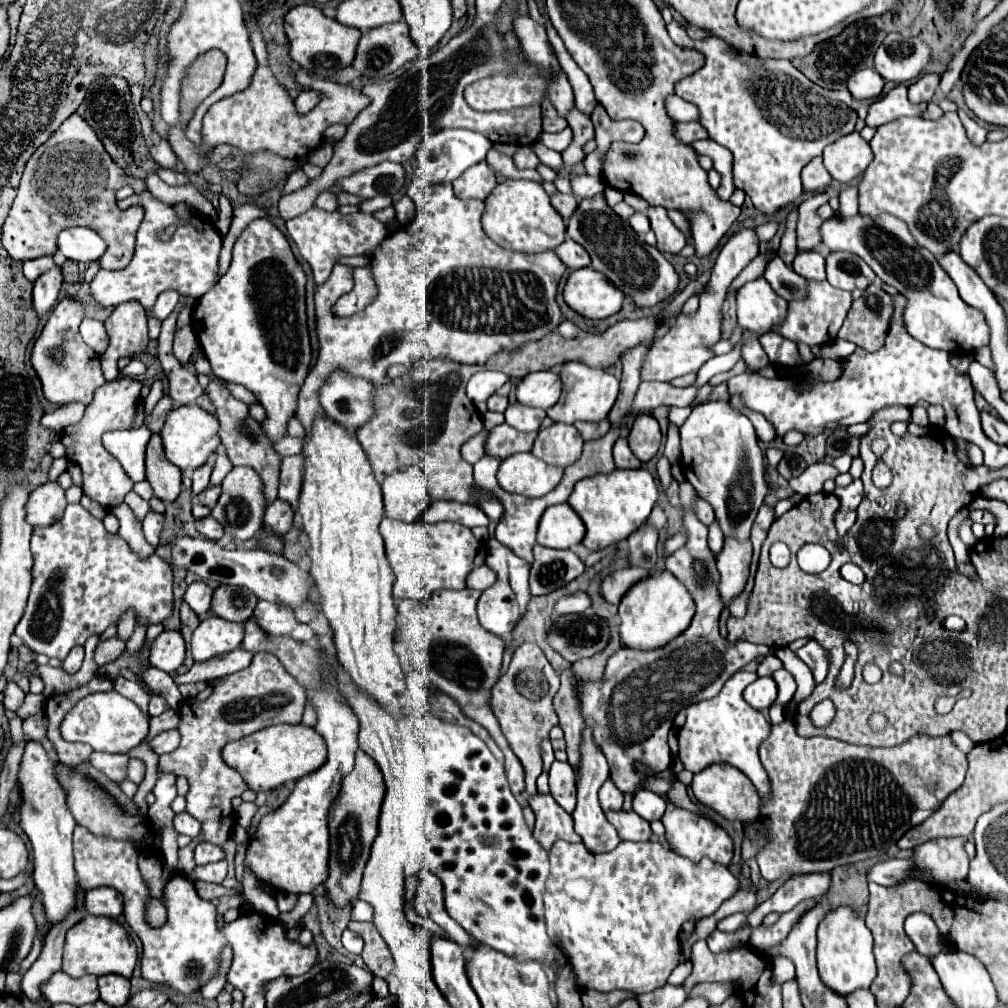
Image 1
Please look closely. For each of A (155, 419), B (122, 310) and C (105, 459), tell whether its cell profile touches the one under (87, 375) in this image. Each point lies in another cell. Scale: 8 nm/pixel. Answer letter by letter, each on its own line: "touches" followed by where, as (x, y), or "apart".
A: apart
B: touches (101, 369)
C: touches (95, 392)

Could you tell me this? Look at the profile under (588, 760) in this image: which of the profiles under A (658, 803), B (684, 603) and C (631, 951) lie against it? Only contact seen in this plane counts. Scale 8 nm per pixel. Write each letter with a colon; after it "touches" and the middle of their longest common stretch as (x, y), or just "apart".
A: apart
B: apart
C: touches (601, 852)

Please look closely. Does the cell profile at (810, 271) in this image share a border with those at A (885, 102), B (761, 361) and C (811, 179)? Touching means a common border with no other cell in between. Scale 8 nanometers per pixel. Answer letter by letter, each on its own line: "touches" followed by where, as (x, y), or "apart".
A: apart
B: apart
C: apart

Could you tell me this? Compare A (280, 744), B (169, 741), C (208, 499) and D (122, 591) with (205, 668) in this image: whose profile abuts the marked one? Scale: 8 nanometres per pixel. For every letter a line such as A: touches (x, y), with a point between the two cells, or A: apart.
A: apart
B: apart
C: apart
D: apart

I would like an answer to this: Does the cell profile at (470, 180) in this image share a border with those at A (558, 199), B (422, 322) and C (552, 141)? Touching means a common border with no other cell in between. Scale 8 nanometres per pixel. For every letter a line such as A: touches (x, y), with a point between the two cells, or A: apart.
A: apart
B: touches (464, 199)
C: apart

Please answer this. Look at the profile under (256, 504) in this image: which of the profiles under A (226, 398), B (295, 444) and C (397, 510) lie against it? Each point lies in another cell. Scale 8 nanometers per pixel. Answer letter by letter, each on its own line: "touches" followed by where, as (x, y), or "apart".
A: touches (257, 475)
B: apart
C: apart

